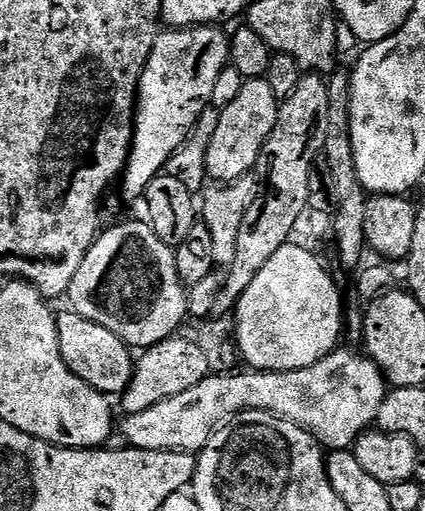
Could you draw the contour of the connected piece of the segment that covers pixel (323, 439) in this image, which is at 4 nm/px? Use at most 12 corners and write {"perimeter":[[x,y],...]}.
{"perimeter":[[369,356],[217,374],[121,419],[135,450],[202,450],[244,410],[348,450],[388,393]]}

